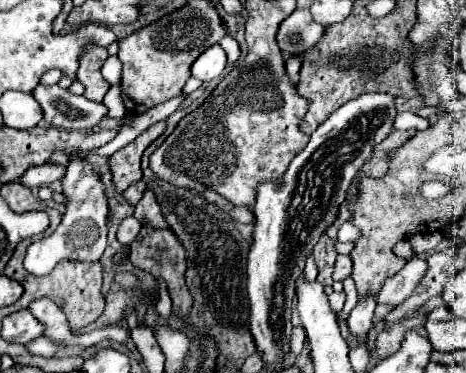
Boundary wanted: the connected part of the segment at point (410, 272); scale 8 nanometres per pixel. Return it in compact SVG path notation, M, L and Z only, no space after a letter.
M420 257L408 259L404 269L396 277L390 277L388 285L384 285L384 289L380 289L378 303L400 305L404 301L404 297L412 295L416 285L422 281L426 269L428 269L428 265L424 259L420 259Z

